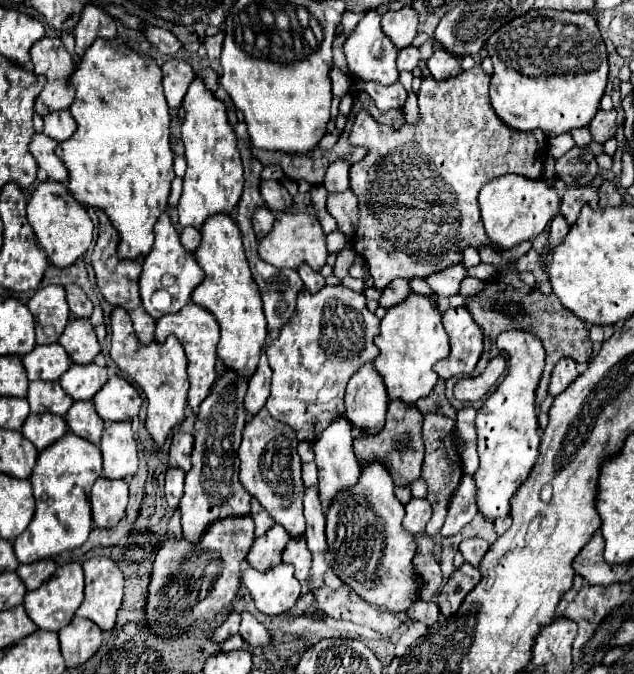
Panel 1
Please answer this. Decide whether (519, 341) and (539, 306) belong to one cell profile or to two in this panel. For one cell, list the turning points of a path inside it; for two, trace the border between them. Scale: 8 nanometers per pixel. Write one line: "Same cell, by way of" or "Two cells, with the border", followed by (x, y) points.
Two cells, with the border (495, 343), (496, 339), (503, 332), (508, 332), (509, 330), (530, 332), (541, 340), (546, 352), (546, 358), (539, 385)

